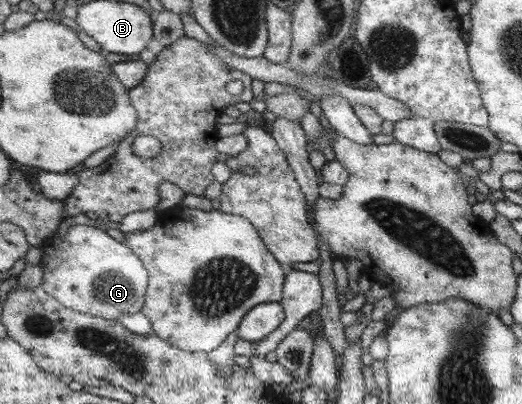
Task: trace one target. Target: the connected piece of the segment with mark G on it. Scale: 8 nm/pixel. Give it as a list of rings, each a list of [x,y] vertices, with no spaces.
[[[75,225],[65,235],[50,236],[43,245],[43,258],[46,274],[42,289],[47,290],[53,297],[61,300],[67,307],[86,314],[105,319],[120,319],[121,315],[137,313],[145,301],[148,289],[148,271],[144,262],[126,243],[115,239],[109,232]]]

